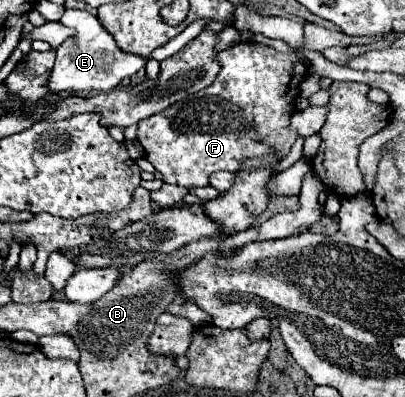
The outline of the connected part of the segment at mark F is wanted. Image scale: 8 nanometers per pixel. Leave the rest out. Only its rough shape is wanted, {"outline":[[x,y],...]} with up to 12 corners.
{"outline":[[295,47],[219,51],[209,87],[137,123],[165,183],[287,157]]}

